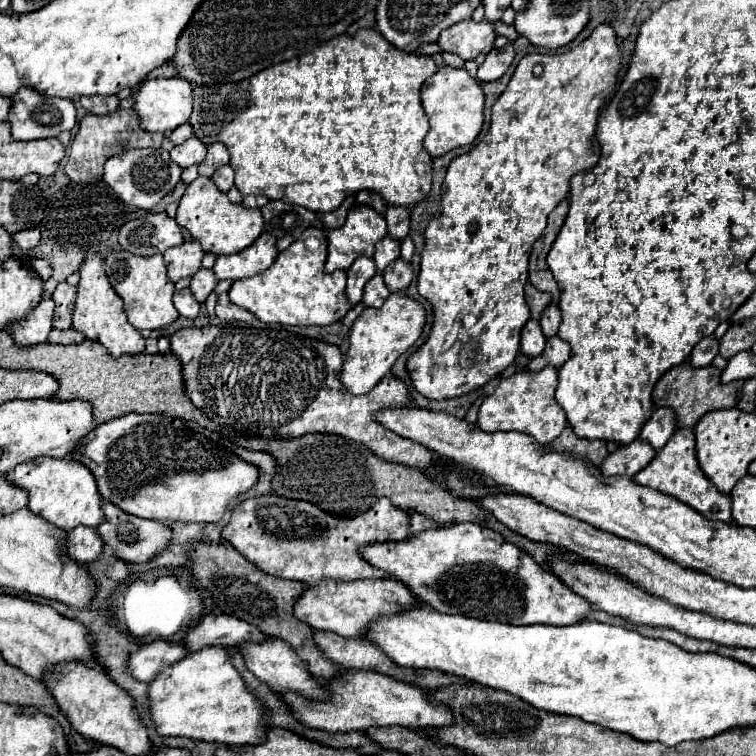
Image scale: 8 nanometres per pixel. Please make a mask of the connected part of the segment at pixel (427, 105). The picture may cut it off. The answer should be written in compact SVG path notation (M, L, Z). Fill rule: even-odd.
M443 66L439 72L427 78L425 84L421 86L421 104L431 124L429 134L425 136L425 142L423 142L431 158L439 158L455 148L473 144L483 128L485 94L481 84L475 78L471 78L467 70Z

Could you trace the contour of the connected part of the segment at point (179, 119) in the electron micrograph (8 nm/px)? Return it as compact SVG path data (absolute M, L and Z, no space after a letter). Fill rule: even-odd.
M151 78L145 80L133 94L133 110L139 116L139 124L147 132L173 132L185 124L191 114L191 84L183 78Z

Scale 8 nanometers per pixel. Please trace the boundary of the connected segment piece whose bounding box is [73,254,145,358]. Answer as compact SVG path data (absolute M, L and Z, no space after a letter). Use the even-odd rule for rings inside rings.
M91 254L85 258L81 270L81 282L77 290L77 304L75 304L75 314L73 314L73 328L81 332L89 340L97 340L105 346L107 354L111 358L119 358L123 354L143 354L145 352L145 338L141 332L137 332L125 316L123 310L123 300L111 290L111 284L107 282L105 270L103 270L103 258L99 254Z

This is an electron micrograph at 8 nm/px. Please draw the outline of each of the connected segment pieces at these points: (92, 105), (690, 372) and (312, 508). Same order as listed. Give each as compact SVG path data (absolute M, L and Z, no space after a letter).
M91 96L91 98L81 98L81 106L93 114L107 114L119 108L119 98L117 96Z
M683 362L661 376L661 380L653 388L653 404L655 406L669 406L677 414L679 428L693 428L703 414L717 408L733 408L739 400L741 382L723 384L721 370L715 366L695 368L689 362Z
M275 494L247 498L239 506L231 510L229 524L221 530L221 536L253 566L257 566L265 574L273 574L287 580L299 580L303 584L319 584L325 578L333 580L357 580L357 578L385 578L387 574L365 560L359 558L357 548L363 544L387 542L387 540L405 540L409 538L409 514L395 508L389 498L381 498L369 512L355 518L335 518L323 510L317 510L315 504L295 502L287 498L279 498Z

